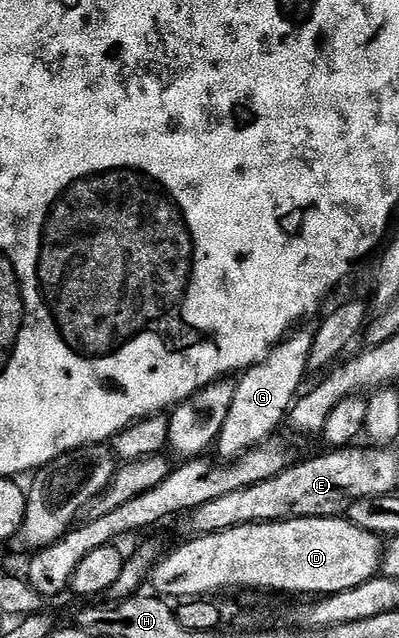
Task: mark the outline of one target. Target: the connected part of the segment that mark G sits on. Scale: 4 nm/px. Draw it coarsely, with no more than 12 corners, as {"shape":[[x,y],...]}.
{"shape":[[297,328],[244,370],[216,440],[225,462],[285,424],[309,376]]}

